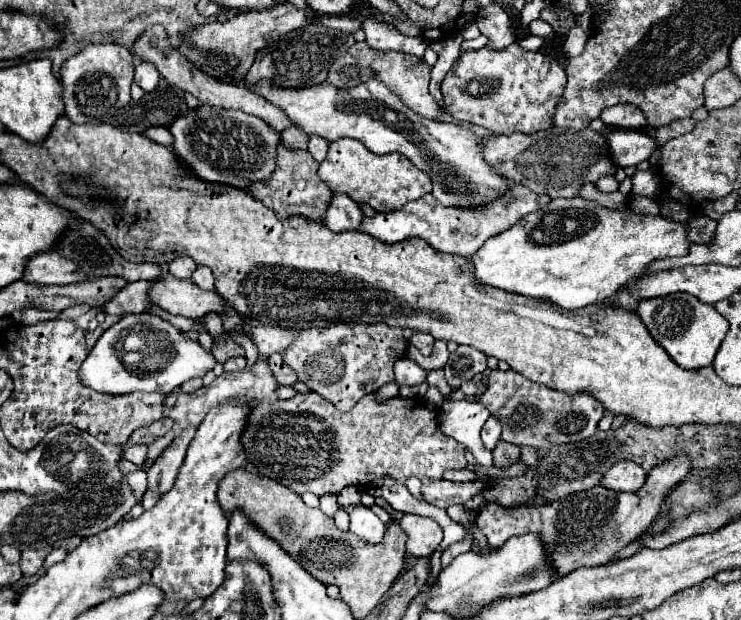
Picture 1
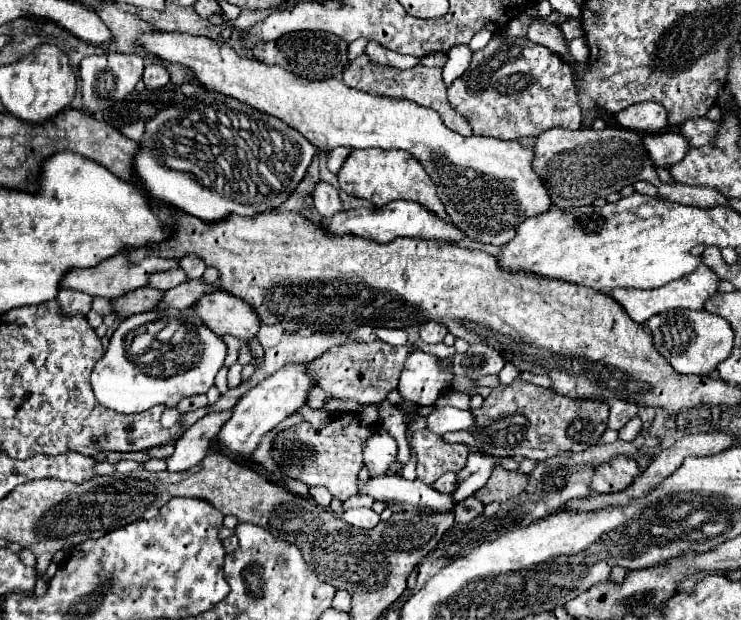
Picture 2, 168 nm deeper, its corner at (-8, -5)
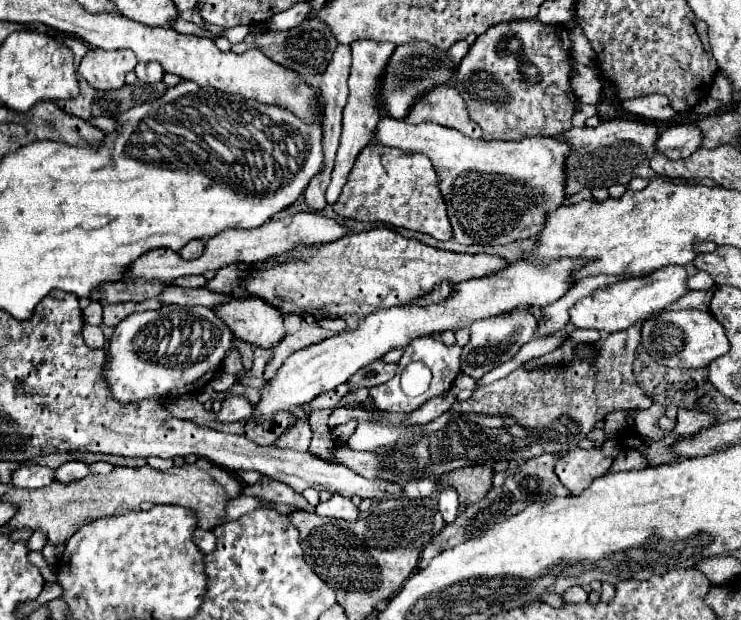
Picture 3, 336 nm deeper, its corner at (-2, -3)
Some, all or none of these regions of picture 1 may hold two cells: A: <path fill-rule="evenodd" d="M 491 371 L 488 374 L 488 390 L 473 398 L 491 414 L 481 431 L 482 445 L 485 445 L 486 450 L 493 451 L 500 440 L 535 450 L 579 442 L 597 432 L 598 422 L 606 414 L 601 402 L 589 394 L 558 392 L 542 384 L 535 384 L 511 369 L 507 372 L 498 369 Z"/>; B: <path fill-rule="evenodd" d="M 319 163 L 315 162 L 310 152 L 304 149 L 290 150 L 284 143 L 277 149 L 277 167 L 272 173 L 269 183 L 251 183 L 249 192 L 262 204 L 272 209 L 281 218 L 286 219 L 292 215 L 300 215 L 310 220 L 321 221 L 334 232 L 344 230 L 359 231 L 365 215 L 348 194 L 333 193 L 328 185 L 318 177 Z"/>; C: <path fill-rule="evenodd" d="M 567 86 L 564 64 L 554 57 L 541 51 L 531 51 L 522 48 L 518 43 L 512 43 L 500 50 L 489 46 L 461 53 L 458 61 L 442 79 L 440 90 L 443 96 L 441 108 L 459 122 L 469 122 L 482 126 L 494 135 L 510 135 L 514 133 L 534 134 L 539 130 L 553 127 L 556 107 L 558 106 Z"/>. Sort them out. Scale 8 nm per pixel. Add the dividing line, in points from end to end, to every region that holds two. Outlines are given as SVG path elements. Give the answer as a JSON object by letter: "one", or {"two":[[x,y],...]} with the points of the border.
{"A":{"two":[[491,415],[500,421],[499,437],[501,439]]},"B":{"two":[[333,193],[326,207],[321,221]]},"C":"one"}

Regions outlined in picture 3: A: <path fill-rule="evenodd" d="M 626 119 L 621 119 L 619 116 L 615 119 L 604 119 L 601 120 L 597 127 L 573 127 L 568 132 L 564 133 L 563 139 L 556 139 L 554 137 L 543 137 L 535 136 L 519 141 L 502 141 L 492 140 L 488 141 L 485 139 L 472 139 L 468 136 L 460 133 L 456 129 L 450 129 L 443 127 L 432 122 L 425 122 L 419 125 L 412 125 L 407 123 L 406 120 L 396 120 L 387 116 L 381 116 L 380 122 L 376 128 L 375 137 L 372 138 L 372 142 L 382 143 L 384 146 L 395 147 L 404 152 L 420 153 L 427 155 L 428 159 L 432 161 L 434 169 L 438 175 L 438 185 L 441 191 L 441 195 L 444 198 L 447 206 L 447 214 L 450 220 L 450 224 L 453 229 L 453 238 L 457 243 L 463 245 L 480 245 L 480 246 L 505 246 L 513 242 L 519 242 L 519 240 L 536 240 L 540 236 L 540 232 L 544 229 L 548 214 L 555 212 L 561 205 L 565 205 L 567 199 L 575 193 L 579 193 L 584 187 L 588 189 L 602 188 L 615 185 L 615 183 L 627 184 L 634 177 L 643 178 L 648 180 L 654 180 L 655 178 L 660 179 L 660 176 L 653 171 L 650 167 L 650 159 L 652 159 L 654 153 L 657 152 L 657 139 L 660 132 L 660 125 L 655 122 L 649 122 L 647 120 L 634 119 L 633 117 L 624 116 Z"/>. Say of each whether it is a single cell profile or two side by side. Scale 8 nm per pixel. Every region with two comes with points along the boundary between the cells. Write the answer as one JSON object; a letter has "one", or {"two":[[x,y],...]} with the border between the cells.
{"A":{"two":[[562,139],[570,148],[564,168],[566,174],[564,189],[567,198]]}}

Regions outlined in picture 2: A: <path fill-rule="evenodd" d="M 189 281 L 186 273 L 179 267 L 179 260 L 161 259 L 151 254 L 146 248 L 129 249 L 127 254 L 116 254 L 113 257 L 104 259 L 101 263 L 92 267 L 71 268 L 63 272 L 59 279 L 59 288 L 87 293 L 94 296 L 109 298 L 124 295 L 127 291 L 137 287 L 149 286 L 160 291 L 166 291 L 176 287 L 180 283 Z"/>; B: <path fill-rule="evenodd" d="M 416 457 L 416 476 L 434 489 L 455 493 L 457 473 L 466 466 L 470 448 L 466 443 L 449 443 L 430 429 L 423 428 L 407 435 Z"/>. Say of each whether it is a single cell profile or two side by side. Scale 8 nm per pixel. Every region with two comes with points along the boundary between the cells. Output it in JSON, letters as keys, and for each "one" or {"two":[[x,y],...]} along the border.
{"A":{"two":[[178,266],[153,272],[147,279],[147,285]]},"B":{"two":[[456,473],[447,470],[433,485]]}}

